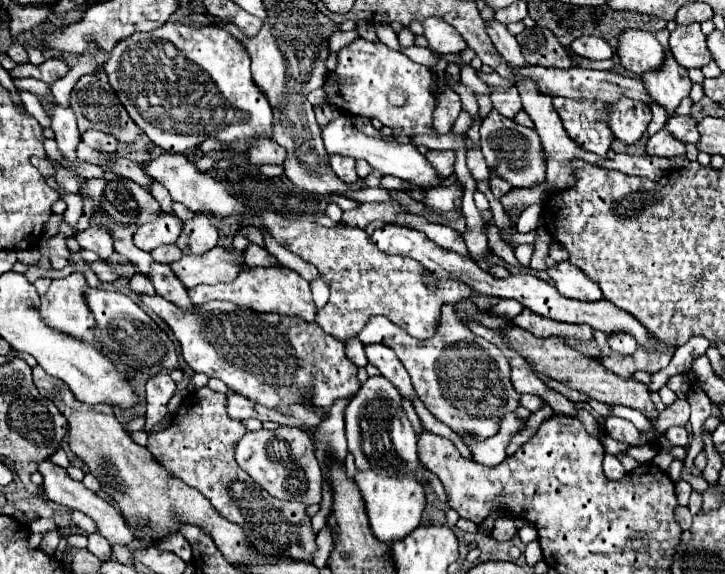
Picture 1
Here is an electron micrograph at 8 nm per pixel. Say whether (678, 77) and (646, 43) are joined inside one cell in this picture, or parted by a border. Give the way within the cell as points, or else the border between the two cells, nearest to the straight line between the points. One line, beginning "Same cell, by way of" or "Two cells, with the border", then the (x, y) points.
Two cells, with the border (641, 77), (655, 71), (661, 71), (665, 65), (666, 51), (656, 38), (656, 35)

